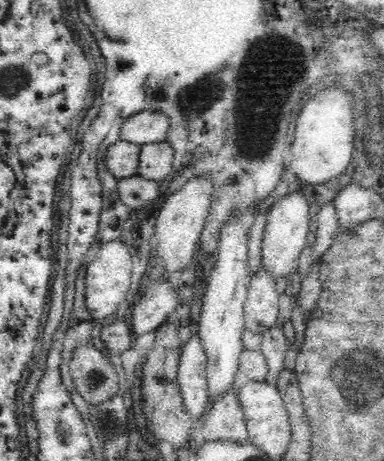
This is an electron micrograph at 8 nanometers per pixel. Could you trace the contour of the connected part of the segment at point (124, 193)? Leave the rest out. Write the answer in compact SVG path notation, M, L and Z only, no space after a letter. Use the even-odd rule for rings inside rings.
M139 174L117 181L117 192L121 201L134 210L158 197L159 183Z

